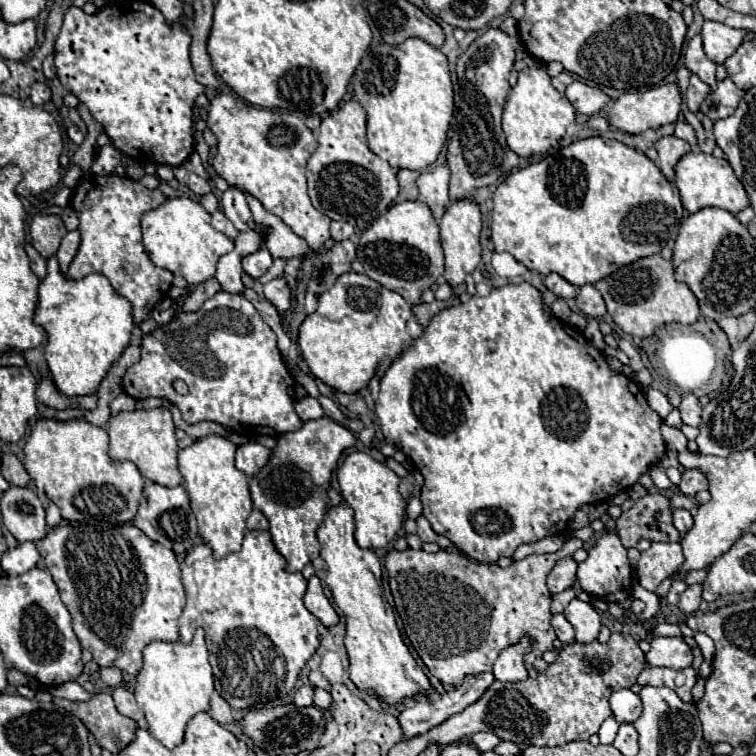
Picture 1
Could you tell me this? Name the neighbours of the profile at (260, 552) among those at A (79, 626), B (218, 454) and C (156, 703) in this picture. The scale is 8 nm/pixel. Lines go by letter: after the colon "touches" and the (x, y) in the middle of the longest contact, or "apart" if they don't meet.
A: touches (184, 602)
B: touches (229, 553)
C: touches (207, 650)

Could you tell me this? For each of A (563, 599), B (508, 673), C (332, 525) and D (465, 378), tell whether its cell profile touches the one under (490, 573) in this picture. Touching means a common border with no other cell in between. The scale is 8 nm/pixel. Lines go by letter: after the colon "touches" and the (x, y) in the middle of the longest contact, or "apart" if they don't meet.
A: touches (550, 605)
B: touches (514, 644)
C: touches (393, 606)
D: touches (472, 558)

